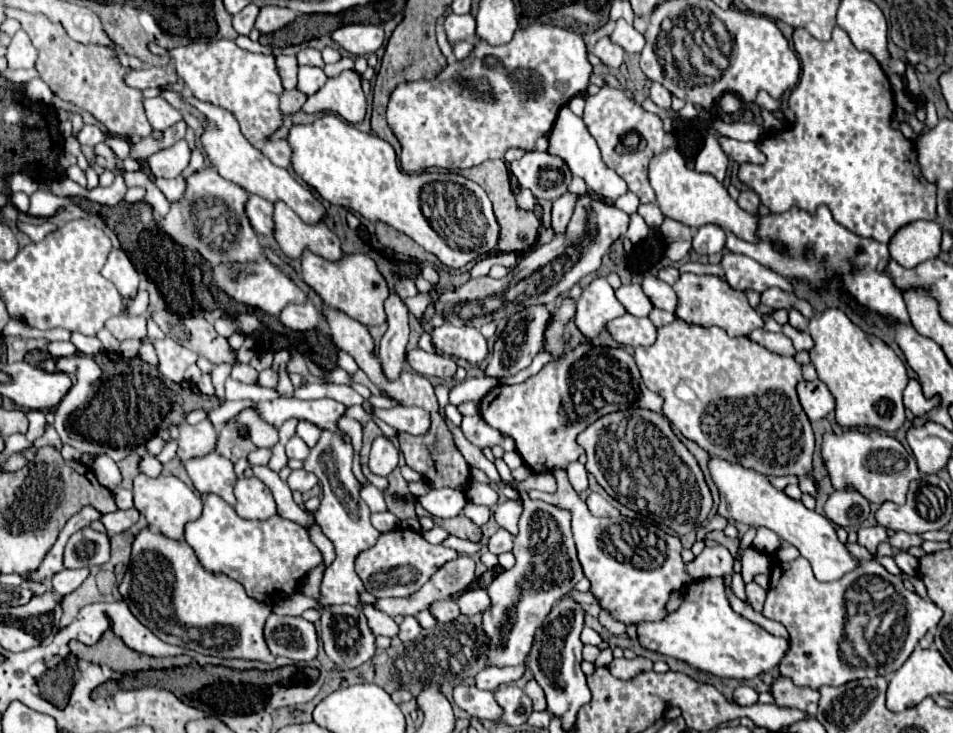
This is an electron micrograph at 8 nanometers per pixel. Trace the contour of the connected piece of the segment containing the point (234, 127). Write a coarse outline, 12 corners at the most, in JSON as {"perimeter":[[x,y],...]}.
{"perimeter":[[184,93],[204,115],[200,141],[224,179],[302,221],[322,203],[242,135],[230,111]]}

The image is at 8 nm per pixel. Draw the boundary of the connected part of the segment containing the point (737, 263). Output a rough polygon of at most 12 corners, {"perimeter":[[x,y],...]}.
{"perimeter":[[728,251],[722,265],[732,289],[794,291],[788,279]]}

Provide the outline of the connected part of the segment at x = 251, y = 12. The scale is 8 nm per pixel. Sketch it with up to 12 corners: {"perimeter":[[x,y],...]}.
{"perimeter":[[250,3],[234,15],[234,29],[248,35],[260,7]]}

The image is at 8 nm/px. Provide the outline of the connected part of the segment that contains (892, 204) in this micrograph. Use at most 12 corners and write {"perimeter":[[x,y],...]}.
{"perimeter":[[796,29],[796,123],[740,181],[888,243],[936,219],[880,63]]}

